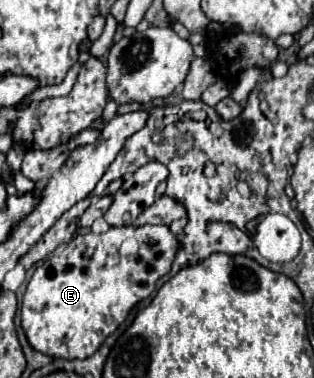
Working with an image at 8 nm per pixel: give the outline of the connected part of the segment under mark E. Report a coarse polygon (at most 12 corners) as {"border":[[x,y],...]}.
{"border":[[166,225],[80,233],[22,301],[28,343],[86,359],[152,295]]}

